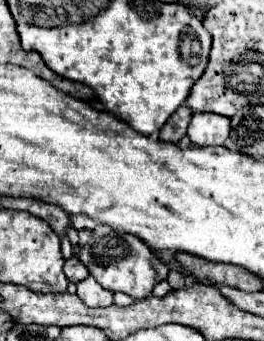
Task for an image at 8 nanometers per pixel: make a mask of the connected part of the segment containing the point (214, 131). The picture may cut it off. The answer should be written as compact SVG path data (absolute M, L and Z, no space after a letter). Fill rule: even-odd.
M197 112L191 118L187 136L197 146L223 146L225 140L229 138L229 130L231 130L229 122L231 122L229 118L219 114Z

